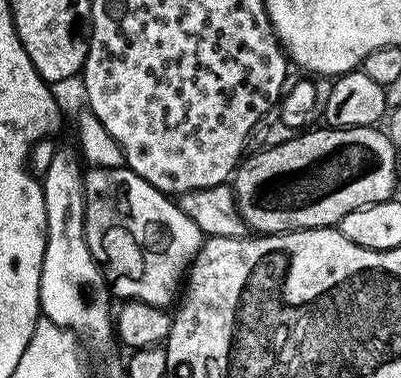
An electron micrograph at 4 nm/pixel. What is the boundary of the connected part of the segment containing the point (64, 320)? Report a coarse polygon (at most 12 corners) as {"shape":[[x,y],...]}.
{"shape":[[56,150],[41,177],[39,310],[88,348],[113,343],[113,296],[87,244],[85,179]]}

